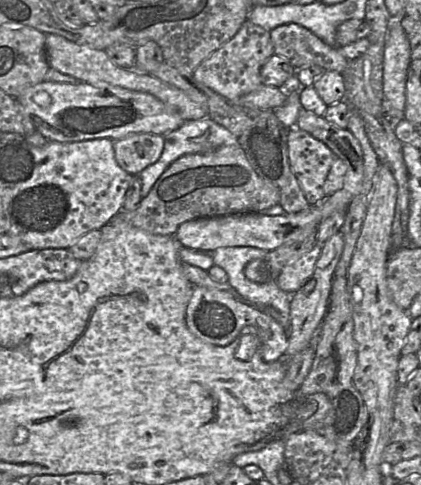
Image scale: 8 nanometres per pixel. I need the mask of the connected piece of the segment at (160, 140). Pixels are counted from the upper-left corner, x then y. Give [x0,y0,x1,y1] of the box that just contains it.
[114,133,164,176]

